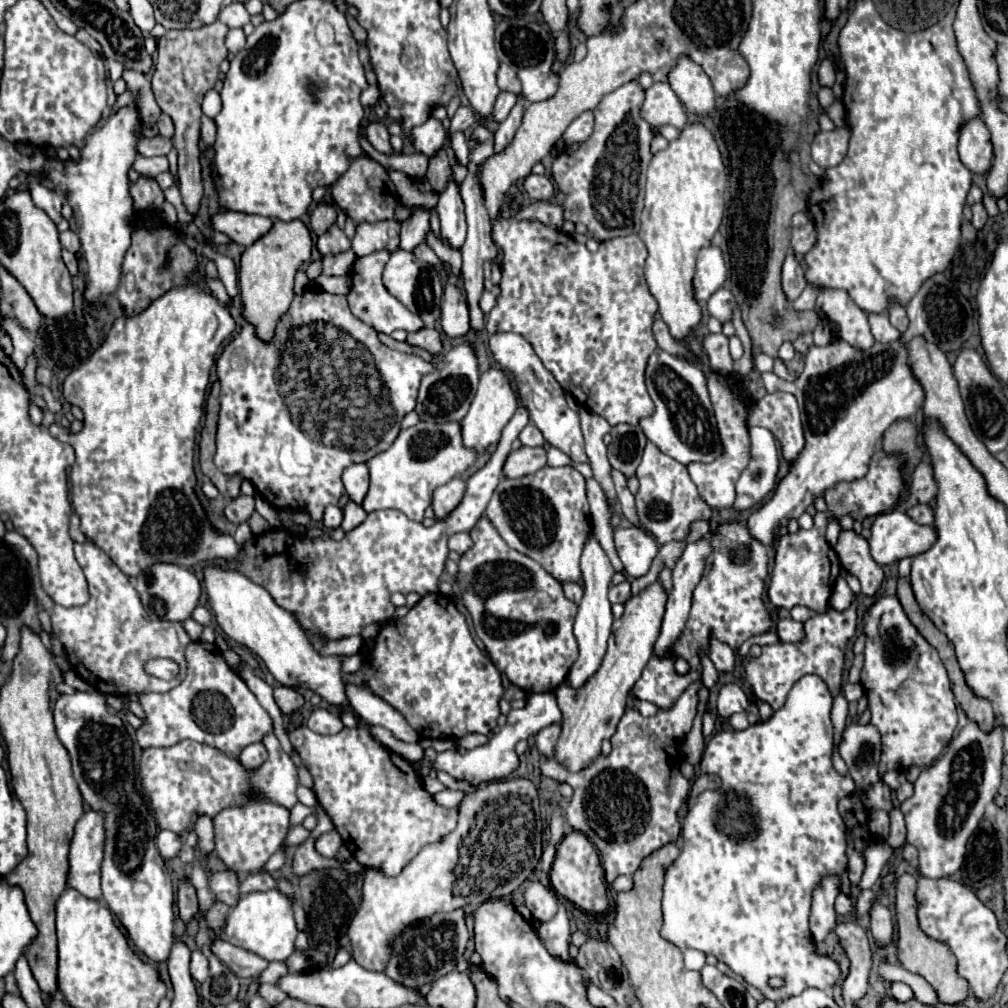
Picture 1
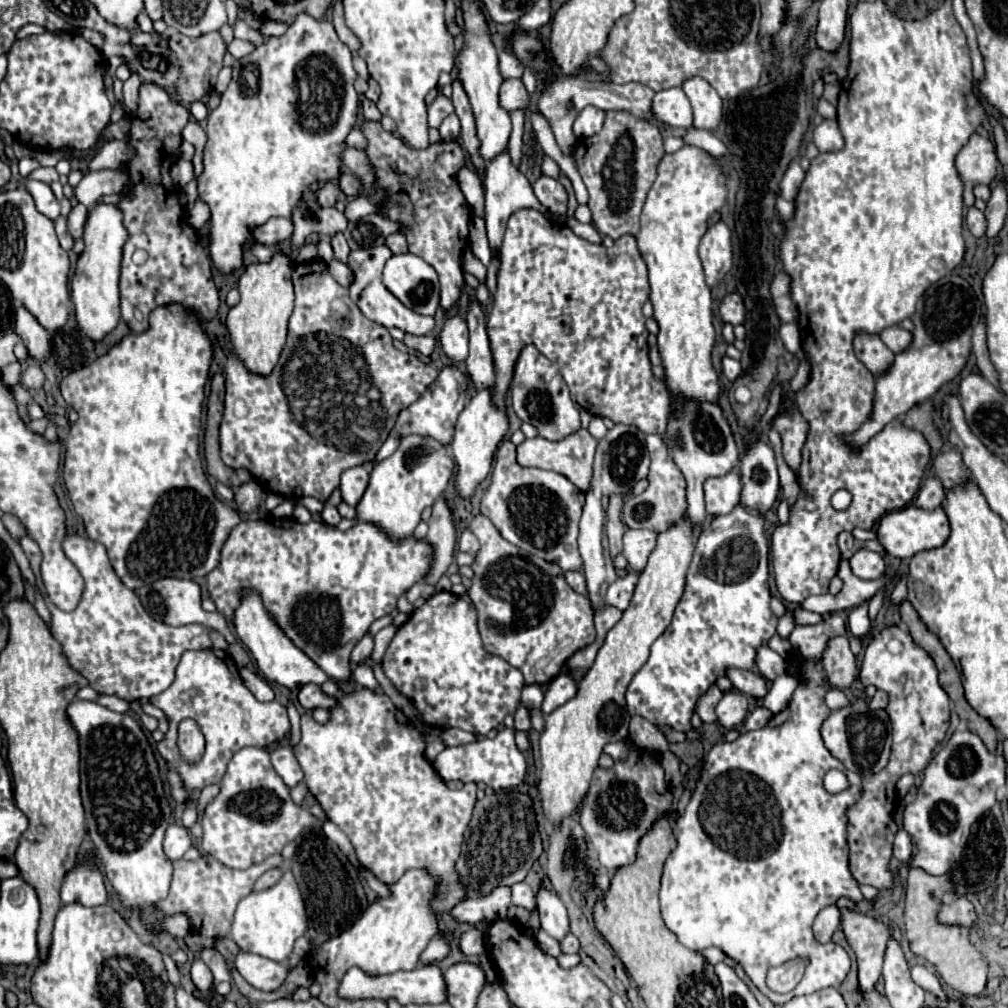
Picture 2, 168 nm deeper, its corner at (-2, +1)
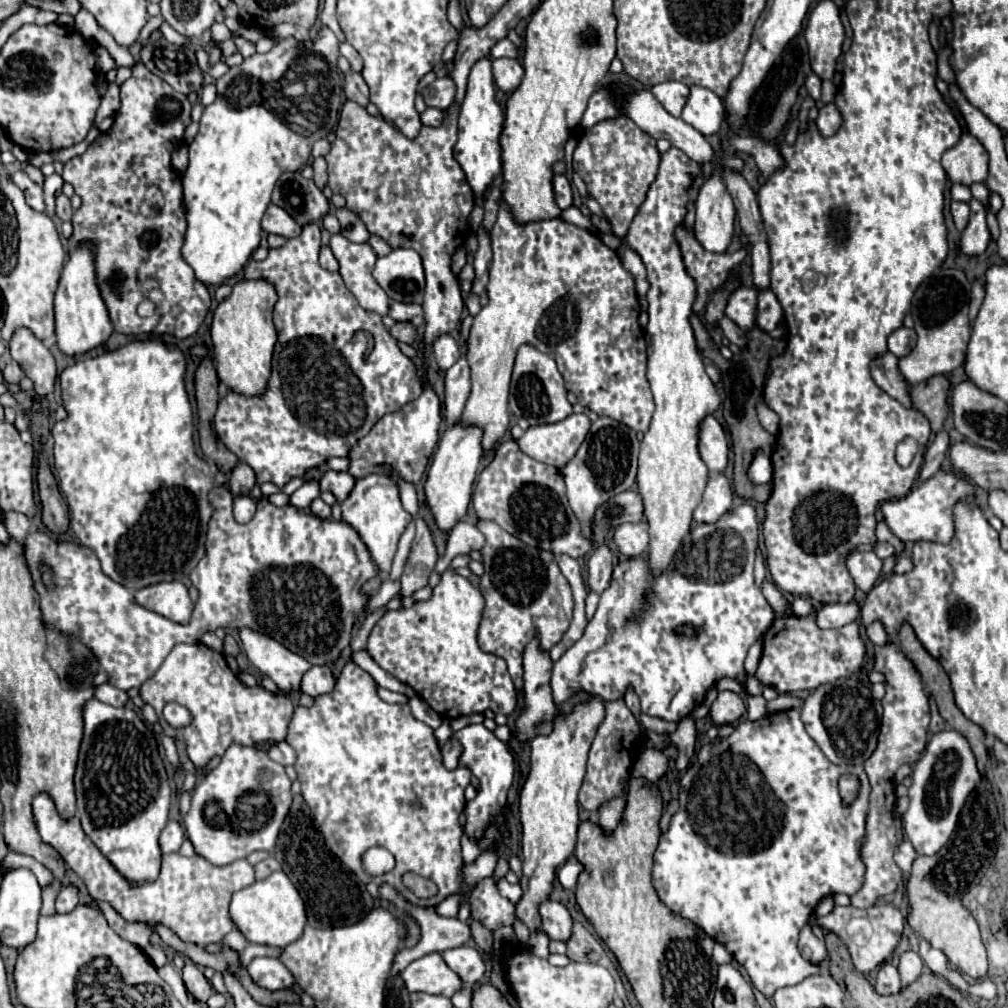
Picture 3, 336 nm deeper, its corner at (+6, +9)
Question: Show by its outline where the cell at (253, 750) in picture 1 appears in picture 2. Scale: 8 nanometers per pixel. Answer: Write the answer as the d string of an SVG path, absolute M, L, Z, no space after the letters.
M244 747L230 759L220 795L202 815L202 851L216 857L226 867L248 869L280 853L284 845L296 839L304 829L320 825L322 821L308 809L292 803L290 791L276 775L268 751L262 747Z

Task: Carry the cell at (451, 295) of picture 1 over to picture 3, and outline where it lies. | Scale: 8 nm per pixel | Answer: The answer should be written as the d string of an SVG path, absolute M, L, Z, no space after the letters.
M442 335L434 343L434 359L436 359L440 371L450 369L458 361L458 357L460 357L460 347L452 335Z

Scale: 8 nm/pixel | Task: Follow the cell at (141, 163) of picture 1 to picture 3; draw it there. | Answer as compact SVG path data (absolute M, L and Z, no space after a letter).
M56 173L44 179L42 189L44 189L44 199L46 199L46 213L48 213L50 217L54 215L54 199L56 199L56 195L62 191L62 185L64 185L64 181L62 181L62 177L56 175Z

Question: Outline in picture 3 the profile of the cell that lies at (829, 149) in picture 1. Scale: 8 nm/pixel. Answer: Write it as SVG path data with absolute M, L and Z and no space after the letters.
M834 103L824 105L820 109L820 115L816 119L816 125L818 125L818 129L820 129L822 135L826 135L826 137L834 135L840 129L840 125L842 125L842 115L840 115L838 107Z

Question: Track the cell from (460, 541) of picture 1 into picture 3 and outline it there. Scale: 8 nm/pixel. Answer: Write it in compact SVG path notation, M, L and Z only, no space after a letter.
M460 521L452 531L450 531L450 537L448 537L448 545L446 545L446 553L444 557L438 559L435 570L438 573L444 573L446 567L450 565L450 561L456 557L456 555L462 555L462 553L470 553L470 551L480 551L484 547L486 539L484 535L478 531L476 525L470 525L466 521Z

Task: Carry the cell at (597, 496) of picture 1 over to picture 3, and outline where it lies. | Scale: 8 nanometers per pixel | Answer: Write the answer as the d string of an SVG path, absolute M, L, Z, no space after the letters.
M572 413L566 419L550 425L534 425L520 439L522 451L546 465L562 469L582 445L590 429L586 413Z

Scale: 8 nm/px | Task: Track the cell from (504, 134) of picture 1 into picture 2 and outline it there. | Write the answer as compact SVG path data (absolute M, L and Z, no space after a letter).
M508 149L498 153L490 163L488 163L488 169L486 169L486 179L484 179L484 193L486 193L486 231L488 231L488 239L490 239L490 247L492 249L498 249L500 243L502 243L502 231L506 229L506 221L508 217L514 213L514 211L520 211L520 209L536 209L540 211L544 217L550 217L554 221L560 221L560 223L566 223L566 215L556 215L552 213L550 209L546 209L544 205L538 203L534 191L532 191L532 185L528 183L528 179L518 171L518 167L512 165L512 159L510 159L510 153Z

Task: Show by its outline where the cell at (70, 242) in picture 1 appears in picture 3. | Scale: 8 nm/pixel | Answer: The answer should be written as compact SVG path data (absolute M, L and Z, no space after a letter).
M60 193L56 197L56 215L62 219L62 221L70 221L72 219L72 207L70 207L70 199Z

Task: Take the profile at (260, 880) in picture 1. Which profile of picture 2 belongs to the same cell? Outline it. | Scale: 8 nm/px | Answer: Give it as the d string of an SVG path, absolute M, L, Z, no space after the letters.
M270 869L270 871L266 871L266 873L254 883L254 891L262 891L262 889L268 889L268 887L276 885L276 883L280 881L280 877L282 877L282 871L280 871L280 869Z

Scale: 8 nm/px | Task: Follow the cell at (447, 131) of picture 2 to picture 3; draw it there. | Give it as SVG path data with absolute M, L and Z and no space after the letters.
M428 107L428 109L420 115L422 125L428 125L428 127L438 127L438 125L442 123L442 119L444 119L444 113L442 113L440 109L436 109L436 107Z

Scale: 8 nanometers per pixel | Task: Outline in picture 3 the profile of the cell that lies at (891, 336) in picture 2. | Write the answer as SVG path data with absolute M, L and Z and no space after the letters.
M900 327L896 329L890 337L888 337L888 349L890 353L894 353L898 359L906 357L912 349L912 345L916 343L916 333L908 327Z

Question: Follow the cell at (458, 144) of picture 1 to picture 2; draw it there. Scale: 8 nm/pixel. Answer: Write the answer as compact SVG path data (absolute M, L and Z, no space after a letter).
M462 167L458 171L458 183L460 183L460 189L462 189L468 205L472 207L472 211L482 217L484 215L484 191L482 191L482 185L480 185L478 177L474 175L474 171L468 167Z

